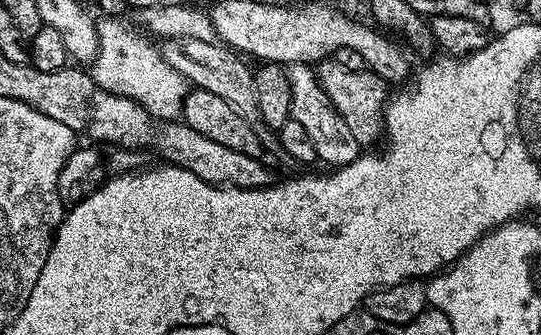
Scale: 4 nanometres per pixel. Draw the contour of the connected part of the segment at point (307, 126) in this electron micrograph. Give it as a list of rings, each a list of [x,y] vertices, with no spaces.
[[[305,61],[287,64],[284,72],[290,84],[290,116],[304,126],[304,131],[312,138],[312,147],[316,147],[318,161],[330,165],[326,167],[341,167],[355,161],[360,155],[356,135],[348,131],[348,123],[344,123],[344,119],[340,119],[332,107],[328,95],[318,82],[317,72]]]

